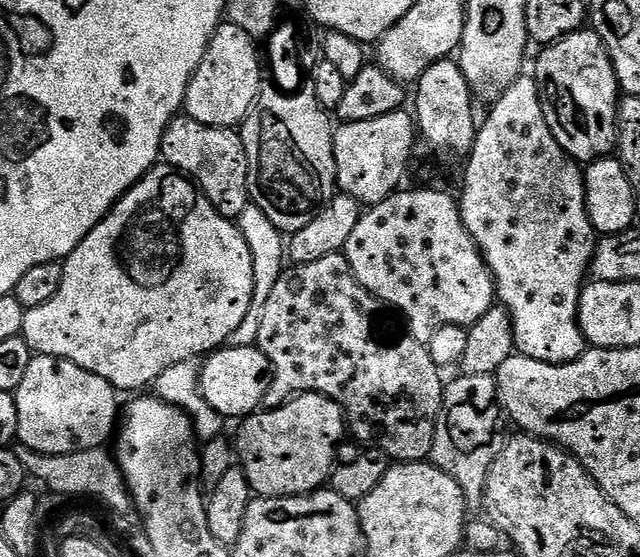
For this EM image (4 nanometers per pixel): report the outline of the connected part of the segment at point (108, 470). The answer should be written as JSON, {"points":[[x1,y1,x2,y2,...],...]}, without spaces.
{"points":[[21,449,19,451,20,463,25,471,32,474,40,482,45,482,47,489,54,493,62,493,65,496,71,494,89,494,100,502,109,506,109,511,128,512,133,509,132,495,124,484,124,478,120,474,120,467,116,465,116,459,107,449,83,450,77,454,35,454,32,450]]}

